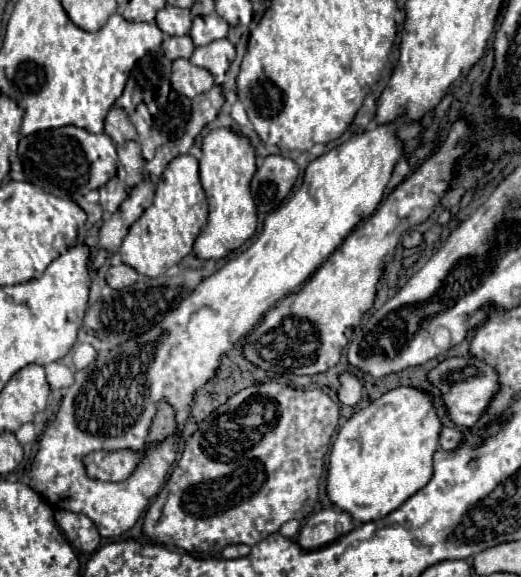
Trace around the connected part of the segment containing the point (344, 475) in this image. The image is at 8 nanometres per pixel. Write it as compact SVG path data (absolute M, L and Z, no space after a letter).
M399 386L385 392L367 408L355 412L337 434L329 456L327 476L327 494L331 502L337 508L349 512L357 522L369 522L387 516L431 480L433 454L439 448L439 432L441 420L433 406L433 394L413 386Z

